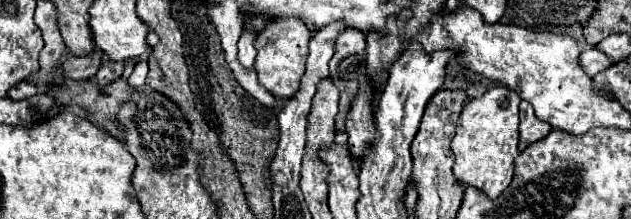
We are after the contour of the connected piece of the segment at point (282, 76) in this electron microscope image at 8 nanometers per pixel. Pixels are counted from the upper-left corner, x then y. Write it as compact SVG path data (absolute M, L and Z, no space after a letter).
M278 18L268 28L260 32L256 38L256 72L258 82L276 98L292 98L298 92L302 74L306 70L306 58L308 58L308 42L312 38L312 32L300 18Z

